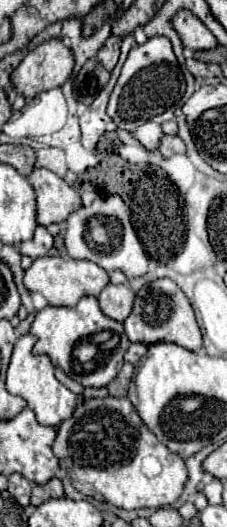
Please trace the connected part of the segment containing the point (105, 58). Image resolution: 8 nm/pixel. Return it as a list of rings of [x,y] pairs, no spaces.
[[[105,44],[99,54],[97,54],[97,60],[111,72],[119,60],[119,44]]]

